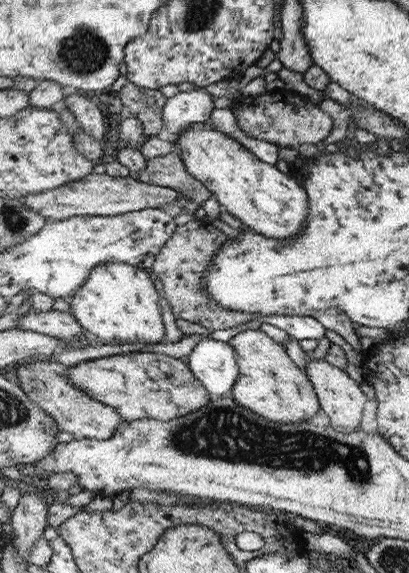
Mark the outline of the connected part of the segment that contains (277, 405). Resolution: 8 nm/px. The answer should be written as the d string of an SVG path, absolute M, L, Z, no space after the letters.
M247 329L237 333L228 343L235 350L239 376L232 388L233 399L243 408L256 412L275 424L301 424L319 412L319 403L311 382L289 358L280 343L264 331Z

